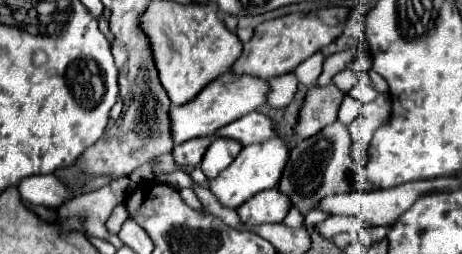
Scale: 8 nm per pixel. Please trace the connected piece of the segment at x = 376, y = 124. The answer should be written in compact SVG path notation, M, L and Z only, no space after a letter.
M379 95L373 103L363 105L361 115L349 125L351 157L355 163L367 163L367 145L373 133L389 119L389 115L391 115L389 95Z

